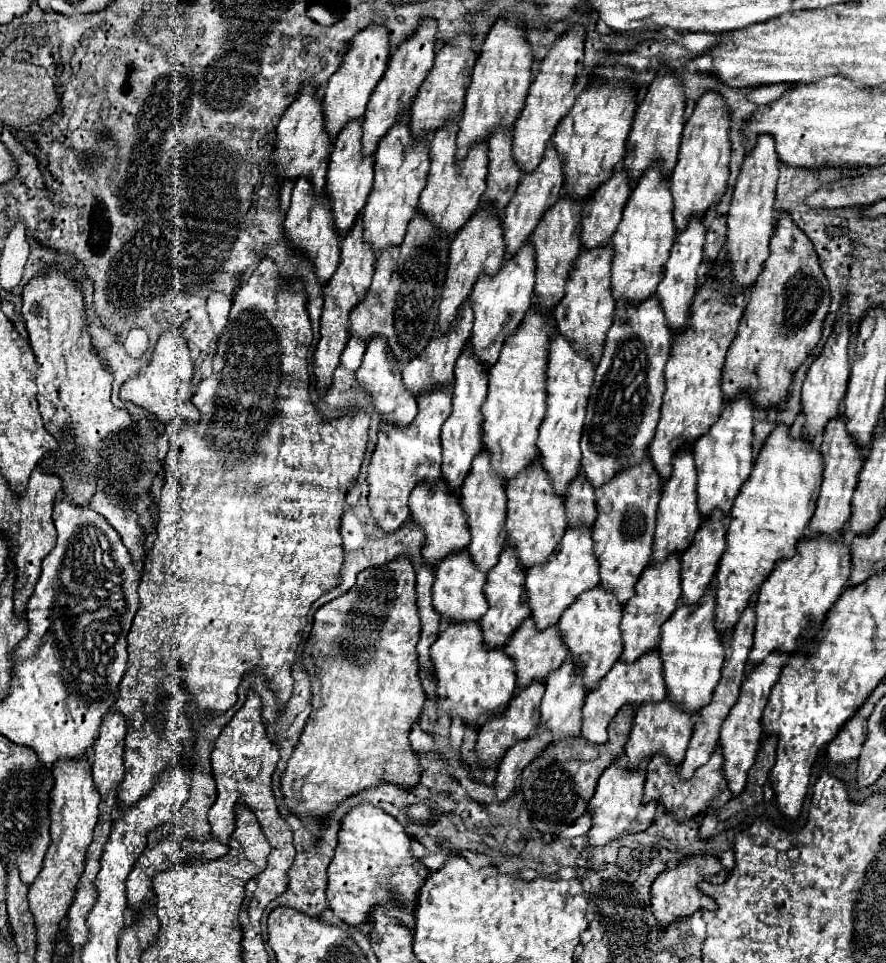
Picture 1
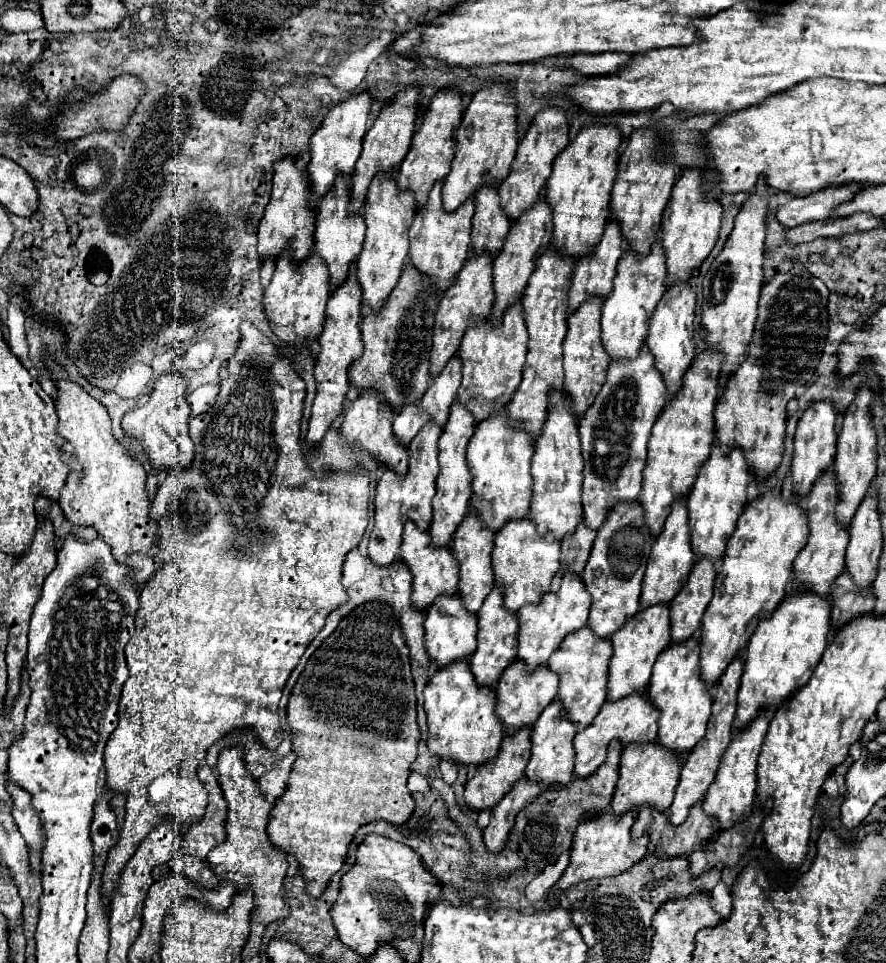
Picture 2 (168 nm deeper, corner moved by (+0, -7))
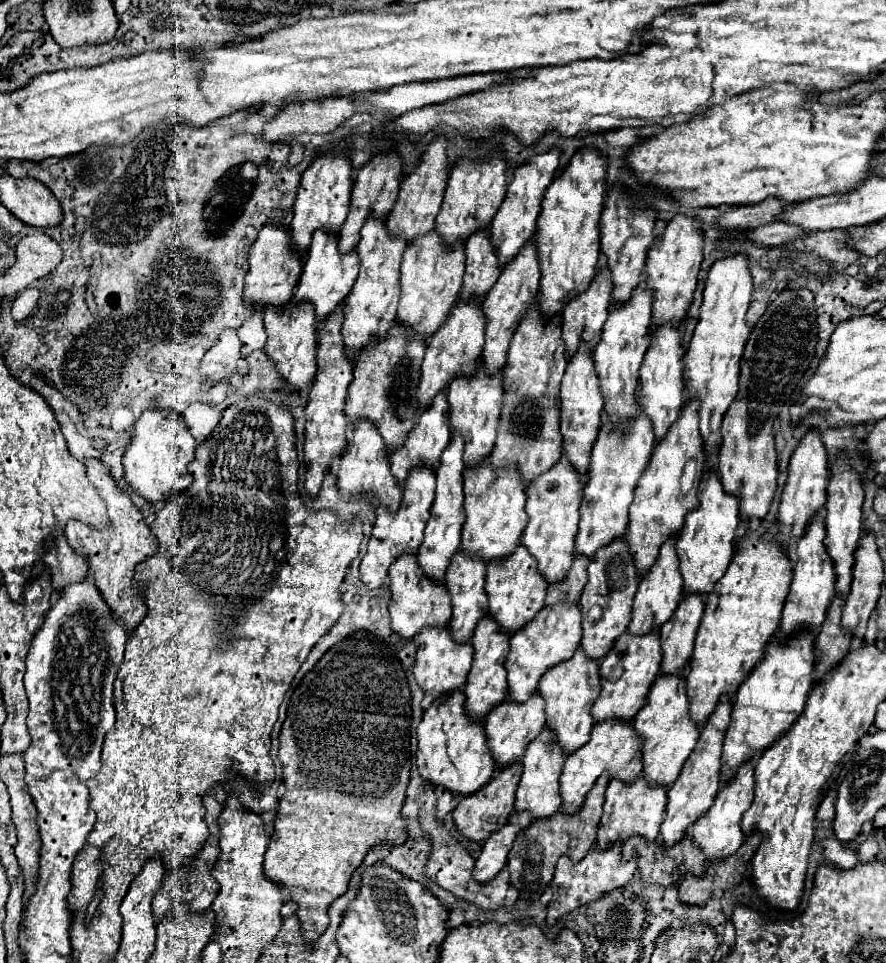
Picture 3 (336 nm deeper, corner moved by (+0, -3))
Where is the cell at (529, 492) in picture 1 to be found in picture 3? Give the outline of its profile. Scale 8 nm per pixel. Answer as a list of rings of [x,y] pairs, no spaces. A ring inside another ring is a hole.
[[[519,544],[509,556],[487,564],[485,592],[489,596],[489,612],[509,634],[519,630],[519,626],[527,624],[543,608],[547,586],[549,584],[545,576],[541,576],[537,568],[537,560],[529,554],[529,550],[523,544]]]

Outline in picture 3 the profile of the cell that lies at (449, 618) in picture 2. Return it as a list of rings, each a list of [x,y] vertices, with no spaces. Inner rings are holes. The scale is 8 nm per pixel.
[[[425,626],[413,640],[419,646],[417,656],[415,656],[415,680],[419,682],[419,686],[431,694],[433,698],[441,696],[443,692],[449,690],[457,690],[465,686],[469,668],[473,664],[473,646],[461,644],[457,642],[451,634],[449,634],[449,626]]]

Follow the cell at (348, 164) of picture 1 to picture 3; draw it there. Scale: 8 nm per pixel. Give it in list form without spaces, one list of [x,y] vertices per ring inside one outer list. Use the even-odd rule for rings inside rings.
[[[315,230],[311,246],[309,246],[309,254],[303,264],[303,274],[301,274],[297,290],[295,290],[295,300],[311,302],[315,306],[317,320],[323,320],[323,318],[327,318],[327,314],[331,314],[337,308],[337,304],[341,304],[347,298],[347,294],[351,292],[351,288],[355,284],[357,272],[359,272],[357,250],[343,254],[339,250],[337,234],[333,234],[329,230]]]

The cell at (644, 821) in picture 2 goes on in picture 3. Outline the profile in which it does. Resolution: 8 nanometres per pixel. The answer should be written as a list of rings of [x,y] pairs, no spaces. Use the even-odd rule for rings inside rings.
[[[687,834],[675,846],[663,846],[659,838],[649,842],[649,844],[641,836],[627,838],[623,842],[623,858],[627,860],[627,858],[633,858],[635,854],[639,856],[637,864],[639,864],[639,872],[641,872],[641,878],[645,880],[645,884],[663,884],[663,886],[669,886],[669,884],[675,884],[687,872],[693,872],[697,876],[701,876],[705,872],[705,854],[703,854],[703,850],[699,850],[693,844],[693,838],[689,838]]]

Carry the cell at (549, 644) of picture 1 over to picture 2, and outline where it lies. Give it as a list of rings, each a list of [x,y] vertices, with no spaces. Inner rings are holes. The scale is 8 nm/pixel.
[[[515,660],[503,672],[497,684],[497,716],[501,718],[501,722],[505,722],[505,736],[511,736],[521,728],[533,726],[533,722],[537,722],[537,718],[541,716],[541,710],[545,710],[545,706],[549,706],[549,702],[555,700],[557,684],[557,674],[553,674],[547,666],[539,666],[533,674],[529,674],[525,666],[521,666],[521,662]]]

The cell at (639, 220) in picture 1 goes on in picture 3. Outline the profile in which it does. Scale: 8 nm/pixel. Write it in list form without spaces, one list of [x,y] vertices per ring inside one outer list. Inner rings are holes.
[[[641,282],[637,290],[633,288],[631,298],[621,306],[611,306],[607,322],[603,326],[601,342],[593,350],[593,360],[601,380],[601,392],[605,396],[605,414],[613,422],[635,416],[635,386],[639,382],[639,366],[643,362],[645,350],[649,348],[651,332],[651,308],[653,308],[653,290],[647,282]]]

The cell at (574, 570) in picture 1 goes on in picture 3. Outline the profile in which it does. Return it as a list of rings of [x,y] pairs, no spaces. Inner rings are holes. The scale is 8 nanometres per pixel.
[[[557,602],[555,606],[545,606],[537,612],[529,624],[519,628],[511,636],[511,650],[507,656],[507,682],[509,682],[509,696],[515,702],[527,700],[535,690],[545,674],[545,670],[557,662],[569,660],[581,642],[581,608],[573,602]]]

